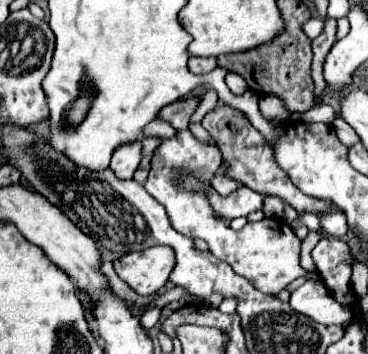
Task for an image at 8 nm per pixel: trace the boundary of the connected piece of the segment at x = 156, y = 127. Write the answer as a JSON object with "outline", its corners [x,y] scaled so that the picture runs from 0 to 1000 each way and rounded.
{"outline":[[[421,333],[389,364],[391,387],[429,387],[438,393],[465,390],[478,367],[451,342]]]}

